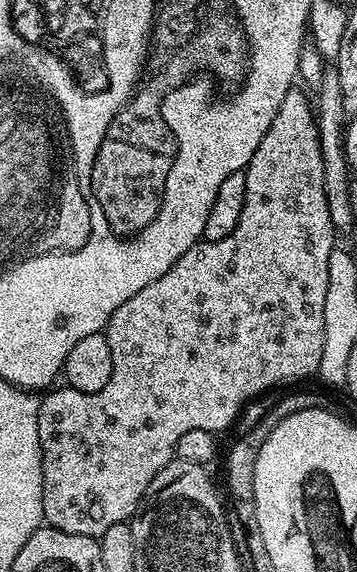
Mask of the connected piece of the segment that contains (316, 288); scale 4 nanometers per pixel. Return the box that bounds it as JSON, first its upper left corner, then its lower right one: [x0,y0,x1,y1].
[38,88,337,539]

